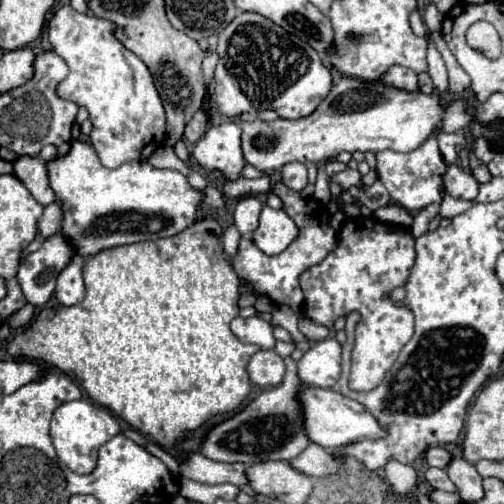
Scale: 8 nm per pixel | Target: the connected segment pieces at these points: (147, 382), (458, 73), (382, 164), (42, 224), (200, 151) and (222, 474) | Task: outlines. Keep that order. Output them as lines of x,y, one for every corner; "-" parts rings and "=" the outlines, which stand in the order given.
201,220
201,222
195,222
193,226
189,226
187,230
183,230
181,234
175,234
171,238
159,238
159,240
153,240
153,242
139,242
139,244
133,244
133,246
115,246
115,248
103,250
101,254
85,258
85,264
83,264
83,278
87,282
85,300
77,306
61,306
61,308
41,310
39,316
35,316
35,320
23,332
19,332
15,338
9,340
7,352
13,358
43,360
51,366
57,366
59,370
69,374
69,378
75,378
73,382
77,382
77,386
81,386
81,390
85,390
97,404
109,408
119,418
123,418
127,424
131,424
139,432
151,436
155,444
169,450
179,440
183,440
193,430
197,430
201,424
205,424
211,416
235,412
247,400
247,396
251,394
251,380
249,380
249,374
247,374
247,362
259,350
259,346
241,342
229,328
231,320
235,316
239,316
239,304
237,304
237,300
239,300
239,278
237,278
235,270
231,268
221,244
219,244
219,236
221,236
219,222
=
433,32
431,38
435,40
435,46
437,46
437,50
441,52
443,60
445,60
445,64
447,64
447,70
449,70
449,90
451,90
451,92
457,92
457,94
469,90
471,78
469,78
469,74
457,64
457,60
453,58
453,54
451,54
451,50
447,48
447,44
445,44
445,40
443,40
443,36
441,36
441,32
=
429,138
425,144
421,144
415,152
409,152
409,154
397,154
393,150
383,150
383,152
377,152
375,156
377,156
379,180
389,190
393,202
405,208
407,212
413,214
433,202
439,204
443,200
443,194
445,194
443,176
445,176
447,164
439,152
435,138
=
53,202
53,204
45,206
43,216
37,226
39,226
39,234
43,238
53,236
61,228
61,202
=
237,122
211,126
193,148
193,158
203,168
217,168
225,178
237,180
245,166
241,152
241,126
=
195,452
181,464
181,476
203,482
203,484
223,484
231,482
235,486
245,486
245,466
243,464
223,464
205,458
203,454

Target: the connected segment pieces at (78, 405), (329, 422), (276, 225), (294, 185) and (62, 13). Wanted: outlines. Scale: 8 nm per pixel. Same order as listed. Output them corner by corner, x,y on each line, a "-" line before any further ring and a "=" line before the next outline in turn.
73,400
61,404
51,420
51,438
55,444
57,458
77,474
91,474
97,464
99,446
119,434
119,422
101,406
95,406
89,400
=
303,388
299,394
299,402
303,406
303,414
305,414
305,430
311,442
319,444
319,446
333,446
335,448
343,448
347,444
359,442
359,440
377,440
377,438
385,438
387,428
383,428
377,418
373,418
373,414
369,414
369,410
365,410
365,406
361,406
357,400
351,400
335,390
327,390
327,388
=
263,206
259,216
259,228
253,232
253,242
265,254
275,256
287,250
297,234
299,228
285,210
273,210
269,206
=
301,162
285,164
281,170
281,178
283,178
285,186
289,186
295,192
301,192
307,186
307,168
=
61,6
49,20
49,42
53,52
59,54
69,66
69,76
59,84
57,94
87,108
89,120
93,124
89,140
101,164
107,168
117,168
131,160
147,160
165,140
165,110
161,106
153,78
149,76
147,66
113,36
113,28
115,26
109,20
81,14
71,6

